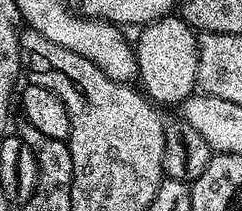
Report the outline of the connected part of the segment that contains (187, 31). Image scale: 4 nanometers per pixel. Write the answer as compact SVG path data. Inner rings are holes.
M166 16L157 22L150 22L135 38L137 56L136 77L141 78L140 89L154 103L162 107L173 106L192 98L198 89L197 84L197 39L192 26L180 16Z

